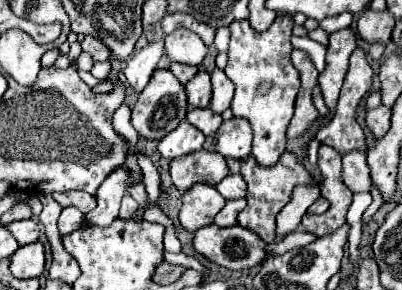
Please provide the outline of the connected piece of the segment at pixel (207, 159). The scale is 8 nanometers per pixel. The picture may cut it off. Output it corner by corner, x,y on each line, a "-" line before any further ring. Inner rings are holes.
197,150
171,162
171,178
179,190
189,190
197,182
219,184
229,174
227,162
219,152

